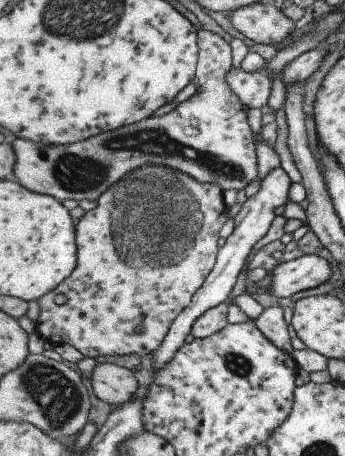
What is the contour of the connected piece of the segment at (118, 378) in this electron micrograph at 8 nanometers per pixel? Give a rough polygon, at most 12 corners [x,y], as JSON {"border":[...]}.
{"border":[[96,364],[90,375],[95,396],[115,406],[139,387],[130,370]]}

